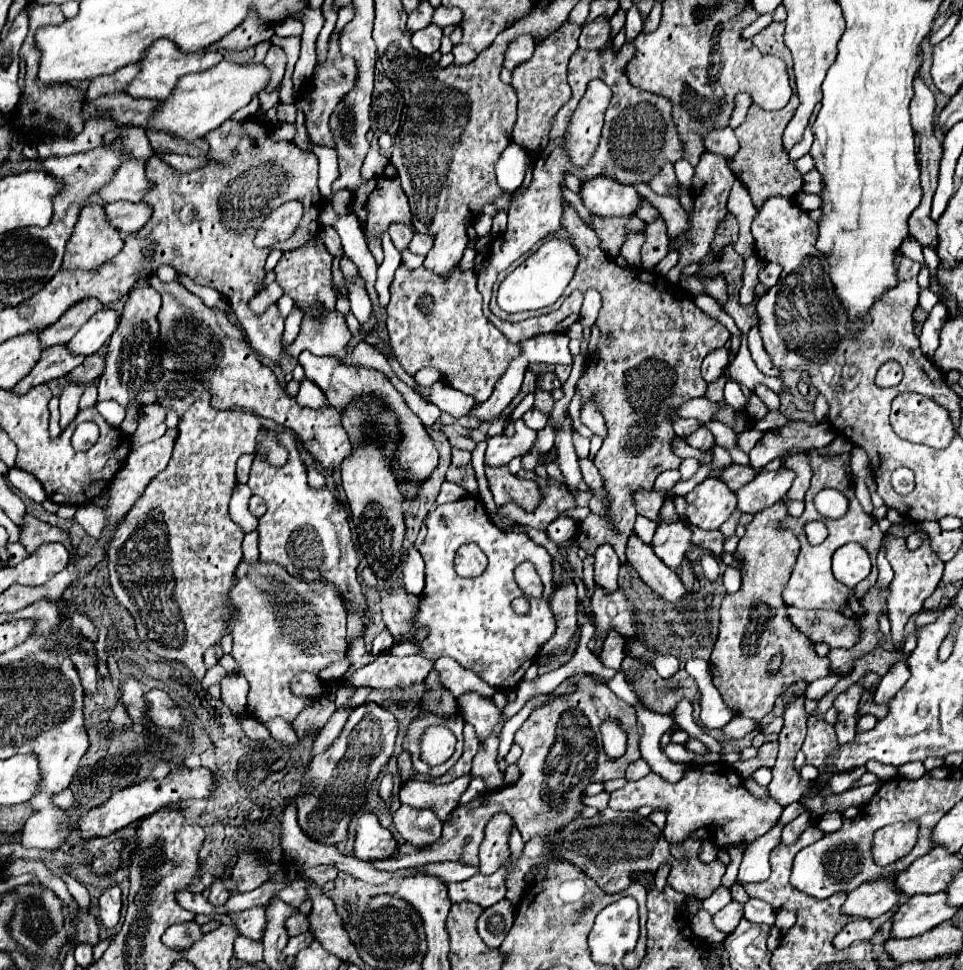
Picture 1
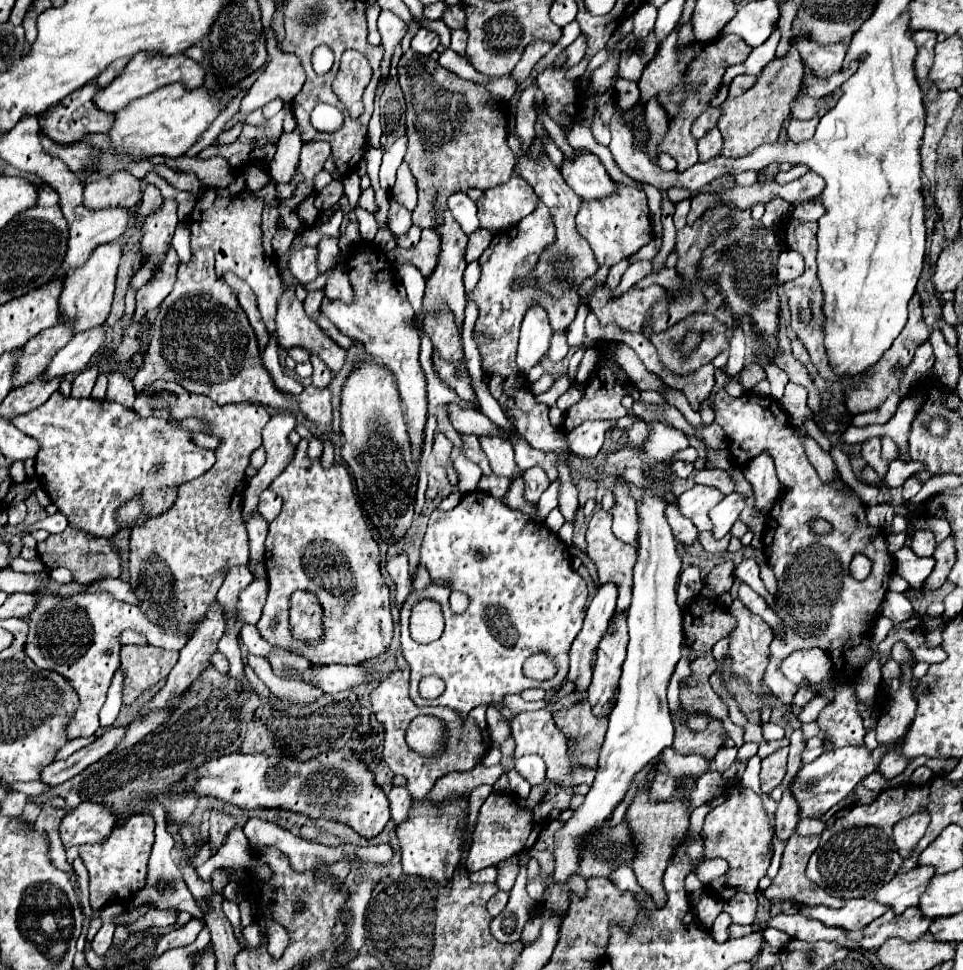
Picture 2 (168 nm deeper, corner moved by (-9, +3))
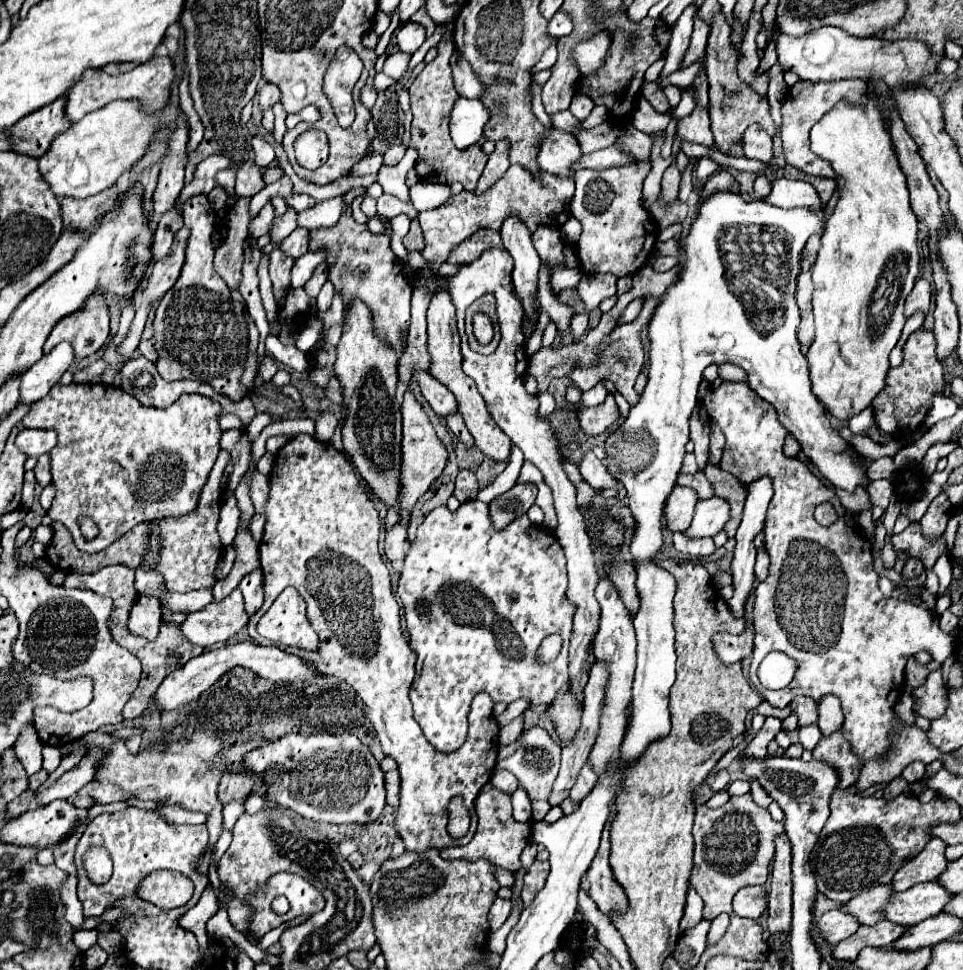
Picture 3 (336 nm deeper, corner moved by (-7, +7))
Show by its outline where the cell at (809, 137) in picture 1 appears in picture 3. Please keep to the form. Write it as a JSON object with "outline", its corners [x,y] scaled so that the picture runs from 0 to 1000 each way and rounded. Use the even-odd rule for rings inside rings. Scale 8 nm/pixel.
{"outline":[[[780,128],[772,138],[772,155],[774,155],[776,163],[784,163],[788,167],[799,167],[803,161],[803,144],[790,130]]]}

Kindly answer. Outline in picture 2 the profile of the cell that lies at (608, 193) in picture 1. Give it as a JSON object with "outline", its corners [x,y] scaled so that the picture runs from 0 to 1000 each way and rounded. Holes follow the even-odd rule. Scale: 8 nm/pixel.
{"outline":[[[601,155],[595,165],[587,165],[583,181],[605,206],[624,206],[641,200],[641,190],[614,157]]]}

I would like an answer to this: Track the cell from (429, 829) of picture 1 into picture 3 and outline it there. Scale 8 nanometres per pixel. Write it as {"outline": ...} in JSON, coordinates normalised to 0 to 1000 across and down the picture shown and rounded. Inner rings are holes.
{"outline":[[[406,794],[400,798],[400,812],[402,812],[402,829],[414,831],[414,798],[412,794]]]}

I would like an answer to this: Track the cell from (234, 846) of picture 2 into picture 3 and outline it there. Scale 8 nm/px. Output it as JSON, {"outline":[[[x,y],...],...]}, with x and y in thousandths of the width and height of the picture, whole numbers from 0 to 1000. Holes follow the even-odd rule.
{"outline":[[[238,827],[238,829],[234,829],[234,831],[232,831],[232,852],[234,852],[236,856],[240,856],[242,849],[246,847],[246,841],[252,839],[252,837],[254,837],[254,833],[252,833],[252,829],[248,829],[248,827]]]}

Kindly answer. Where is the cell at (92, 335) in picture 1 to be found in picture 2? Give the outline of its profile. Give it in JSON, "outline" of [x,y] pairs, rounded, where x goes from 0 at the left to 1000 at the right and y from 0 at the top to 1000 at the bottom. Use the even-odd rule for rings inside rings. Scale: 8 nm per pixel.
{"outline":[[[99,336],[88,342],[78,344],[70,357],[65,357],[47,381],[47,390],[67,388],[74,384],[82,384],[90,377],[90,373],[107,359],[111,340],[109,336]]]}

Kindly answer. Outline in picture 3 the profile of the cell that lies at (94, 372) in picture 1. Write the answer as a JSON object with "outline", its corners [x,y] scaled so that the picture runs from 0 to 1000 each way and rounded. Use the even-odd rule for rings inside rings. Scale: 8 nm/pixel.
{"outline":[[[146,351],[144,353],[144,357],[142,357],[142,361],[148,365],[148,367],[153,367],[157,373],[163,373],[163,361],[161,361],[161,357],[159,357],[161,353],[159,351]]]}

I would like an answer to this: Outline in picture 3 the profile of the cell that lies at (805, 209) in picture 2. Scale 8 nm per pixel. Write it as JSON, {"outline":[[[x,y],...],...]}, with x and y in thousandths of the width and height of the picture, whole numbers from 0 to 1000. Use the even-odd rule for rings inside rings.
{"outline":[[[819,184],[805,186],[801,202],[793,207],[803,210],[803,212],[809,212],[809,214],[828,214],[828,212],[850,214],[853,212],[850,202],[838,188],[819,186]]]}

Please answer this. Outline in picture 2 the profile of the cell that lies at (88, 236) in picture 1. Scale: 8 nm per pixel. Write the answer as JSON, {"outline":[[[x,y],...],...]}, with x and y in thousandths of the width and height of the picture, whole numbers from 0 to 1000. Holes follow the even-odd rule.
{"outline":[[[117,247],[113,252],[101,254],[92,268],[82,274],[82,276],[72,276],[72,282],[67,282],[65,289],[65,303],[61,309],[65,330],[76,330],[78,332],[78,342],[90,340],[92,336],[101,336],[101,332],[109,332],[111,324],[115,320],[115,309],[117,309],[117,299],[119,299],[119,285],[121,285],[121,274],[126,268],[126,249]]]}

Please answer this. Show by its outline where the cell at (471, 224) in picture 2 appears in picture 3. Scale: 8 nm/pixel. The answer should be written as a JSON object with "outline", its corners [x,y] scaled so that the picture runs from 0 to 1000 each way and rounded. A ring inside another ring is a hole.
{"outline":[[[435,188],[425,194],[425,202],[433,216],[448,216],[448,214],[454,214],[460,208],[464,208],[464,204],[468,202],[468,196],[462,190]]]}

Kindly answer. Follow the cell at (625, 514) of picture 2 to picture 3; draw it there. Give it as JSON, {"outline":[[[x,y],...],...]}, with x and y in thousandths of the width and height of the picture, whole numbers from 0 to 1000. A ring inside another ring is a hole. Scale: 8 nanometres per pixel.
{"outline":[[[610,464],[610,466],[605,468],[605,474],[603,474],[603,478],[601,478],[601,489],[603,489],[603,493],[605,493],[614,503],[639,503],[639,505],[643,507],[641,513],[643,513],[643,515],[649,513],[647,501],[643,501],[643,497],[639,497],[639,495],[630,489],[626,476],[624,476],[614,464]]]}

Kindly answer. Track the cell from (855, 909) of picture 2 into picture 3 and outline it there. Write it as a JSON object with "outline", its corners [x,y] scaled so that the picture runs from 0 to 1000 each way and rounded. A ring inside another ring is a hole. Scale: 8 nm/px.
{"outline":[[[873,934],[857,940],[846,955],[853,961],[853,965],[857,967],[857,971],[861,971],[861,973],[869,973],[869,971],[882,967],[892,957],[888,946],[884,946],[882,942],[875,942]]]}

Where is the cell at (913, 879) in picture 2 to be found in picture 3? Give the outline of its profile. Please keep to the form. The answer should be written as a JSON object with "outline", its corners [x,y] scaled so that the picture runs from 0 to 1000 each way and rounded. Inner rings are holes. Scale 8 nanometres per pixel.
{"outline":[[[909,913],[904,918],[896,918],[888,926],[884,926],[880,932],[875,932],[875,938],[880,942],[886,942],[894,955],[904,955],[913,948],[917,948],[915,936],[923,930],[925,926],[925,913]]]}

